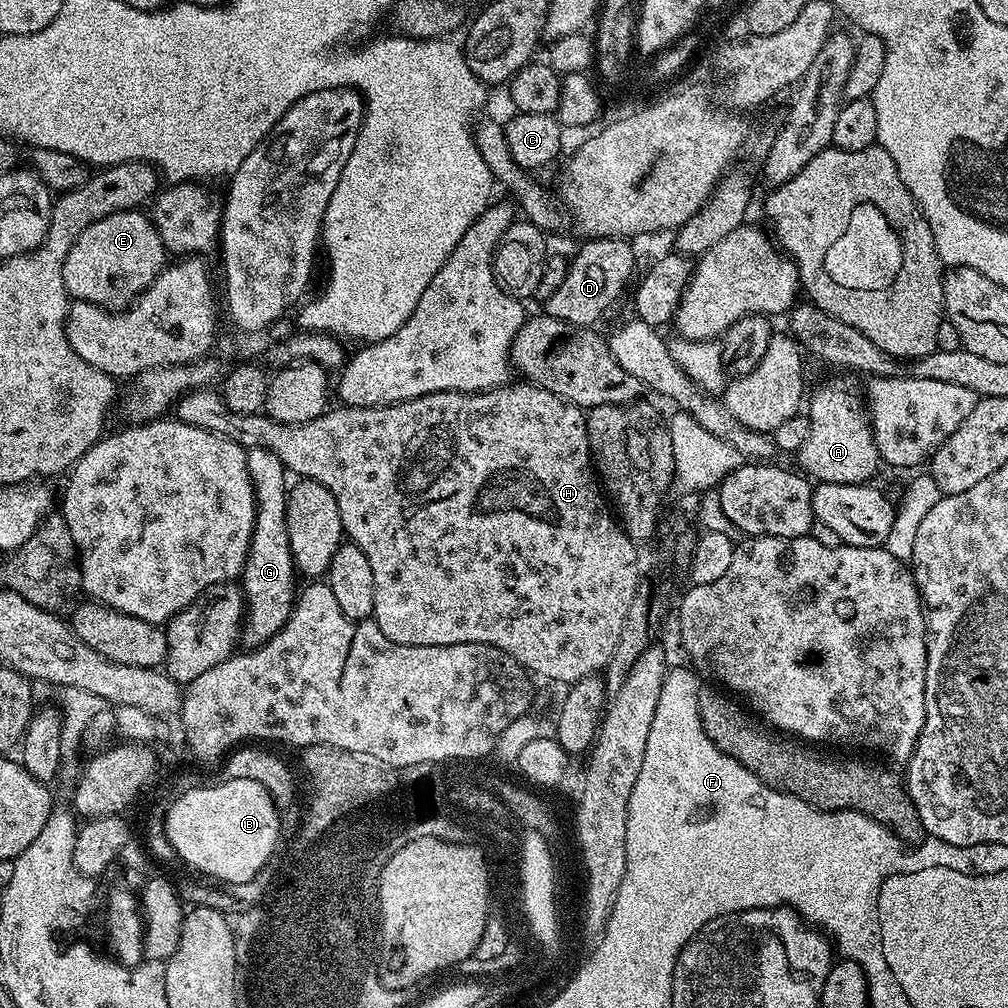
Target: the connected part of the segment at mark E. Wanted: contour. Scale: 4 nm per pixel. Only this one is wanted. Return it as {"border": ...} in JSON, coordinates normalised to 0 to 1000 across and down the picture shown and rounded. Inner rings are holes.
{"border":[[[146,209],[110,210],[77,232],[69,252],[65,252],[62,276],[71,298],[84,298],[117,310],[139,297],[155,279],[155,273],[165,264],[163,254],[163,241]]]}

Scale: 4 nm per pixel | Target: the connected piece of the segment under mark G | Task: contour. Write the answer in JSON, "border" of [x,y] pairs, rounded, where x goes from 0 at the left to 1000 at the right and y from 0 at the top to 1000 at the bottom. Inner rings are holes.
{"border":[[[259,444],[245,445],[246,465],[248,466],[248,474],[250,481],[254,487],[254,521],[250,527],[250,537],[248,538],[248,546],[246,553],[242,559],[242,566],[240,568],[240,586],[244,596],[244,606],[242,608],[242,618],[240,620],[240,635],[247,644],[257,643],[263,639],[265,635],[272,629],[276,629],[276,625],[282,621],[282,618],[288,613],[291,602],[296,594],[296,579],[294,583],[294,575],[296,576],[296,568],[294,559],[290,553],[288,546],[288,534],[282,519],[284,518],[284,498],[286,497],[287,481],[282,480],[282,472],[284,473],[284,465],[280,454],[276,454],[276,450],[270,450],[268,446],[260,446]]]}

